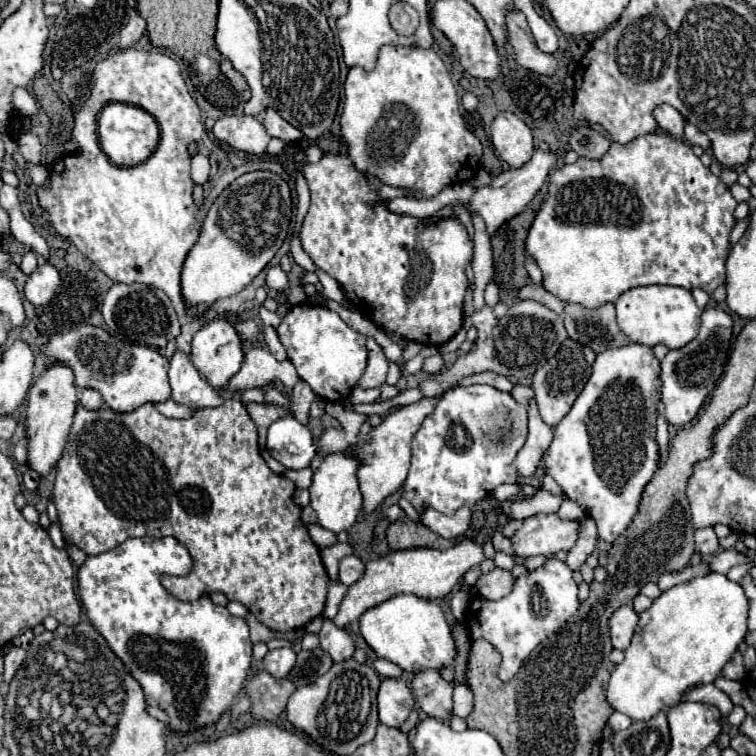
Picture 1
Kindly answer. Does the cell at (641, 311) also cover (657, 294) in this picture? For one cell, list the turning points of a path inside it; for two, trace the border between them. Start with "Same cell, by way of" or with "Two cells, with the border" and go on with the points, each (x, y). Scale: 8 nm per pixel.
Same cell, by way of (650, 303)

